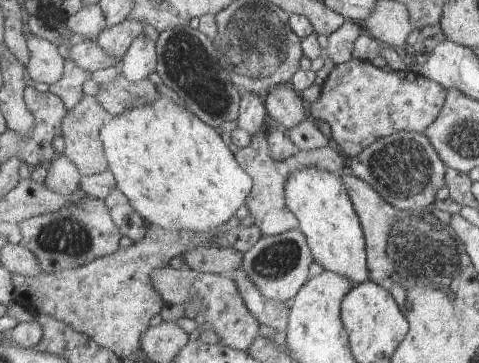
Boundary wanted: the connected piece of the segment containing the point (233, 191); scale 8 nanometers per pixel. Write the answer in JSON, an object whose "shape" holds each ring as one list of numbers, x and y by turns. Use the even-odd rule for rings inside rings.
{"shape":[[165,91,163,96,152,104,131,108,123,112,123,115,119,114,119,117,115,117,107,127,103,127,103,145,105,151,107,151,106,156,110,163,110,170,118,181,118,188,130,199,133,207,144,217,151,227,157,225,173,233,180,232,181,230,192,232,209,231,209,229,213,229,217,225,225,228,227,221,233,215,237,215,237,211,246,204,246,199,249,199,254,191,254,176,238,163,237,155,229,149,229,144,227,145,223,141,223,137,217,133,217,129,201,121,201,118,193,110,183,102,177,100,169,91]]}

